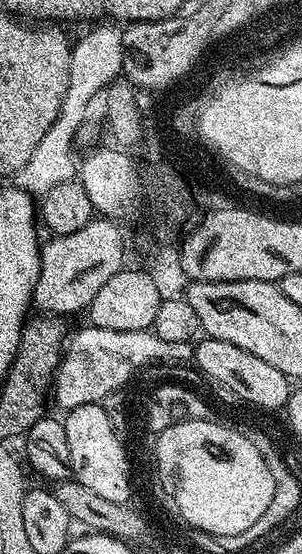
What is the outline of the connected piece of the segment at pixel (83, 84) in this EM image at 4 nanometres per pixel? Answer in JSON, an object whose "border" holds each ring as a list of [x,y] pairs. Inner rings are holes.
{"border":[[[114,23],[95,25],[98,25],[95,29],[88,30],[79,41],[73,42],[70,51],[68,91],[64,91],[64,103],[60,103],[60,115],[56,115],[56,123],[52,123],[48,135],[40,139],[32,159],[28,159],[28,163],[24,163],[24,167],[16,175],[18,188],[35,199],[42,198],[59,183],[75,180],[80,169],[80,161],[79,158],[74,158],[74,136],[77,135],[78,128],[85,123],[90,104],[97,97],[99,100],[100,94],[109,89],[111,83],[119,80],[123,72],[122,57],[125,55],[125,47],[122,45],[123,30]]]}

